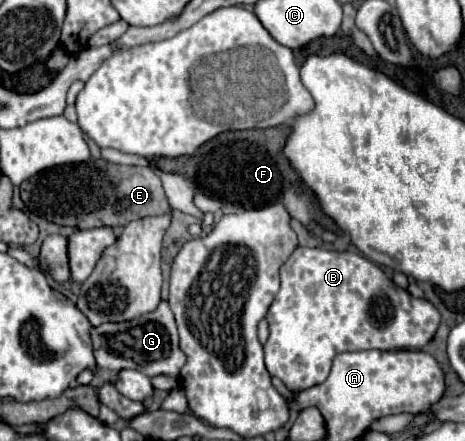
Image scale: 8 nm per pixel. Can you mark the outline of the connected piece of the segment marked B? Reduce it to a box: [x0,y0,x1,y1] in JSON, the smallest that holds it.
[267,247,441,389]

